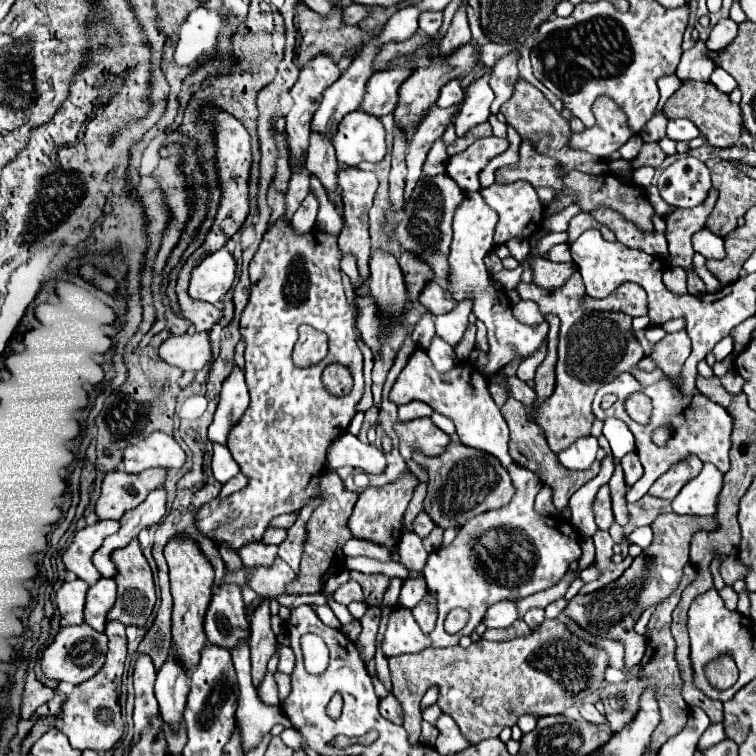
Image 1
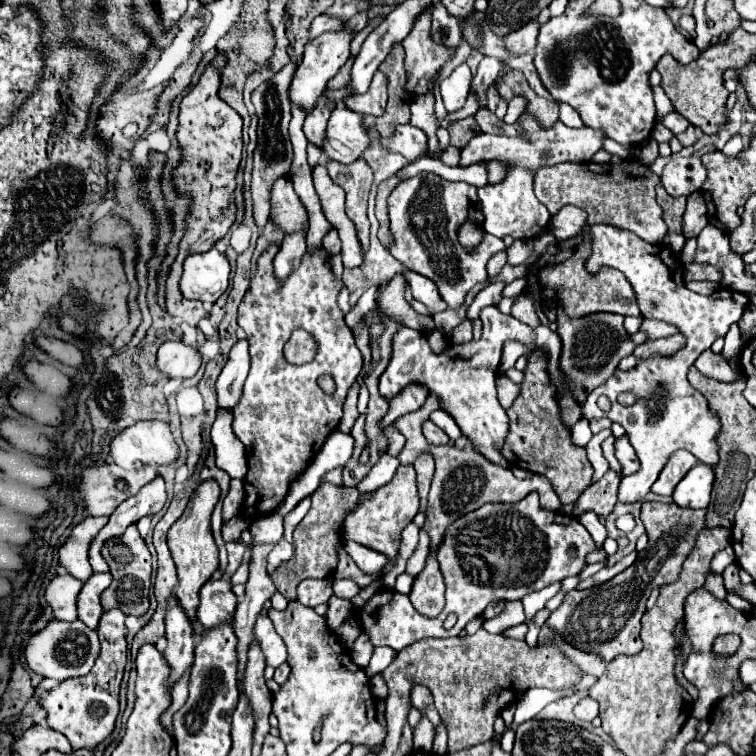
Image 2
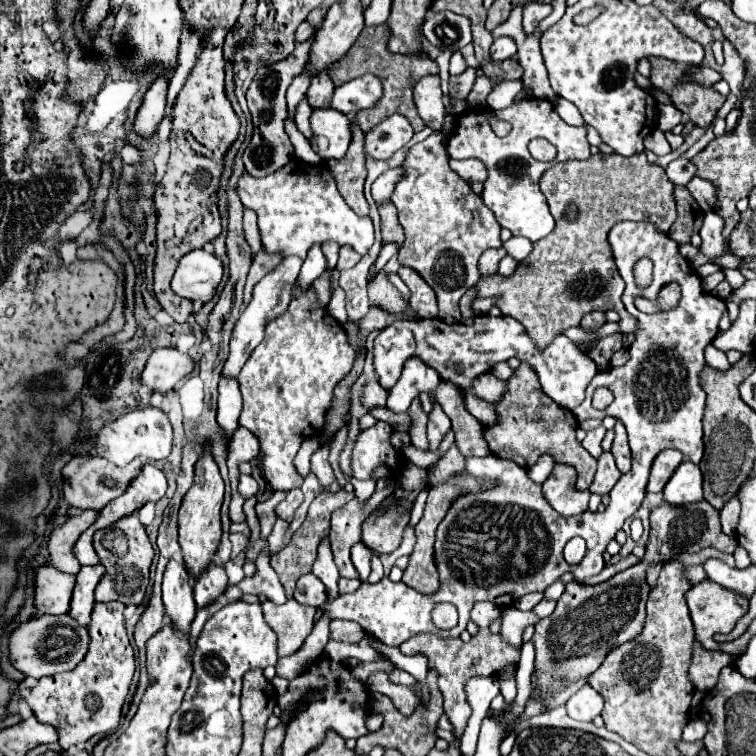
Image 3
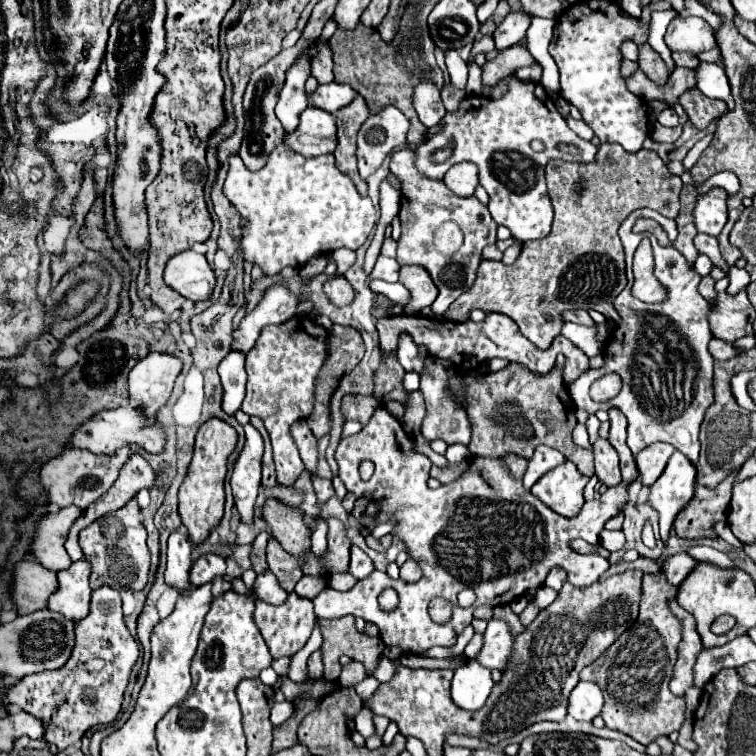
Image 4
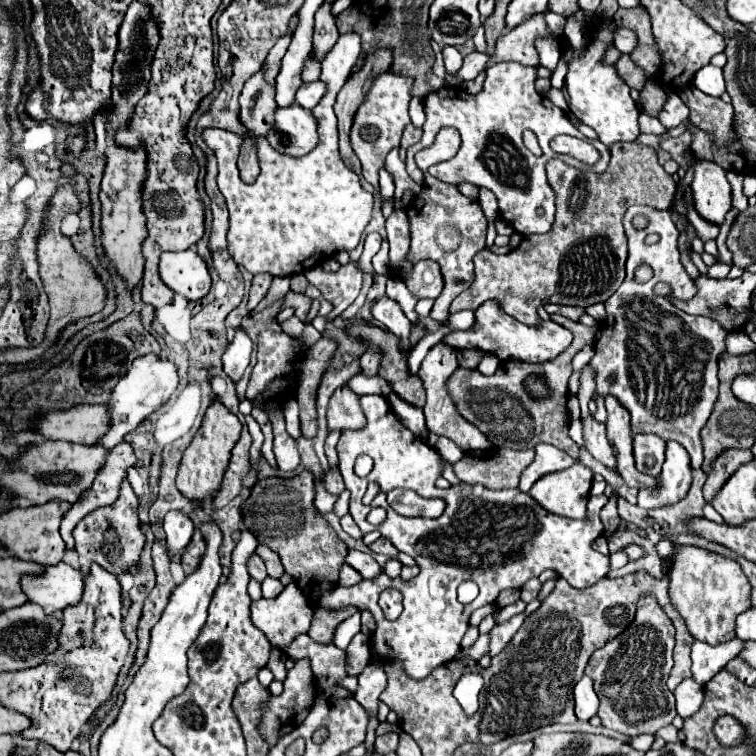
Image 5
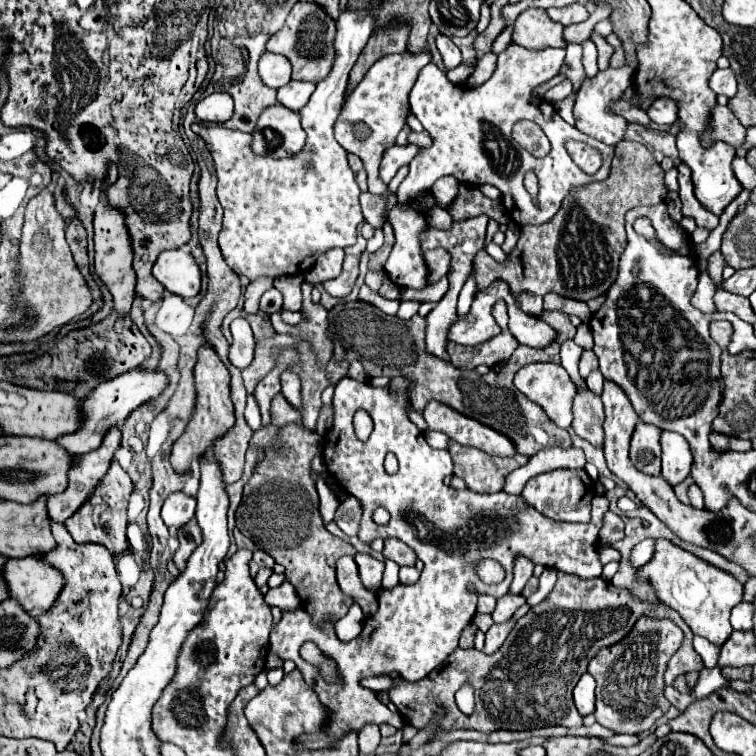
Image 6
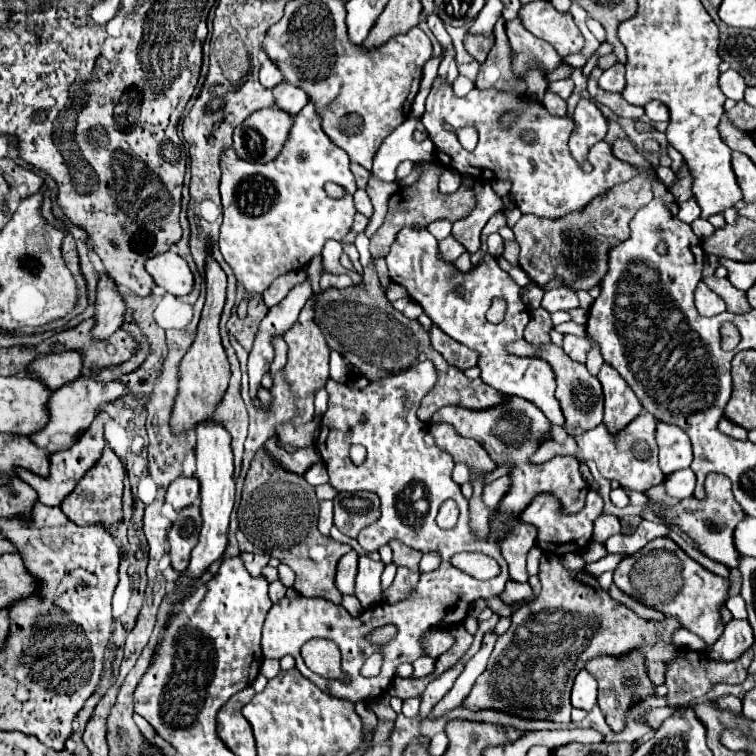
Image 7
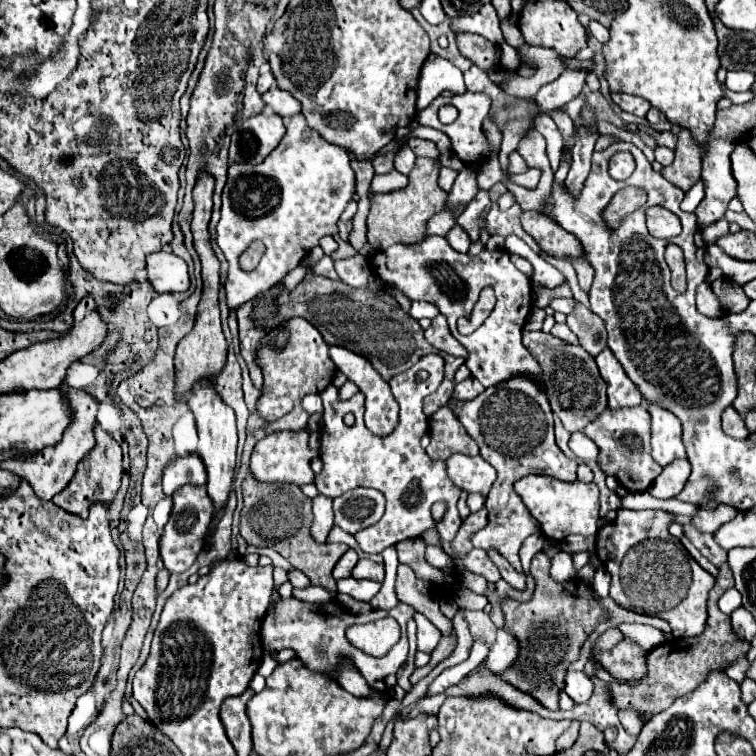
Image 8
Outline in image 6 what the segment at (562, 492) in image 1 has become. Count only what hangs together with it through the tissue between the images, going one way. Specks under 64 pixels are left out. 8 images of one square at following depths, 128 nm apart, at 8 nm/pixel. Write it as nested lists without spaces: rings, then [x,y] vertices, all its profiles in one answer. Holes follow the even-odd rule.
[[[340,302],[328,314],[328,322],[330,322],[328,328],[340,340],[342,348],[346,348],[354,358],[358,358],[364,364],[366,372],[372,378],[374,376],[388,376],[388,378],[406,376],[412,384],[410,396],[412,396],[412,406],[416,410],[424,410],[424,406],[430,400],[438,400],[442,404],[448,404],[456,412],[468,418],[474,418],[480,424],[494,428],[496,432],[502,432],[504,436],[510,436],[510,440],[514,440],[516,452],[524,456],[534,456],[538,450],[548,446],[560,446],[560,448],[572,446],[570,434],[560,430],[556,424],[552,424],[546,412],[538,404],[530,402],[524,394],[518,394],[518,390],[512,384],[514,374],[526,364],[534,364],[534,362],[560,364],[560,344],[566,340],[572,340],[576,334],[576,326],[572,326],[568,314],[542,312],[540,318],[552,324],[552,328],[558,332],[558,338],[544,350],[518,346],[510,356],[510,360],[490,368],[490,372],[486,374],[486,390],[482,388],[484,382],[476,370],[460,370],[460,368],[454,368],[450,362],[444,362],[440,358],[426,354],[426,344],[424,344],[426,320],[418,314],[412,316],[408,322],[402,322],[400,318],[388,316],[364,302],[354,302],[354,304]]]

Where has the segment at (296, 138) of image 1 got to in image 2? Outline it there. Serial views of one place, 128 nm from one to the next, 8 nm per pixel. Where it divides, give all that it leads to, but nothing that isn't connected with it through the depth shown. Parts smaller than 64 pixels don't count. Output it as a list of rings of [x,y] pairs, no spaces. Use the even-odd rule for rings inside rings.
[[[344,26],[340,32],[322,34],[318,38],[314,38],[306,46],[304,58],[298,64],[296,74],[294,74],[294,80],[290,84],[290,100],[292,100],[292,104],[296,104],[298,108],[302,108],[304,112],[310,112],[310,108],[314,108],[314,104],[320,98],[320,94],[326,90],[328,80],[334,78],[338,74],[338,70],[344,66],[344,62],[348,60],[348,56],[350,56],[350,42],[352,42],[352,34]]]

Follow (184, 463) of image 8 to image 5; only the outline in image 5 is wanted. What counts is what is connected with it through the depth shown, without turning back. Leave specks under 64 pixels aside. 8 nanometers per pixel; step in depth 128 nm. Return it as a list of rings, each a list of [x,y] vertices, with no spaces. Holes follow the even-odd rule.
[[[168,512],[164,518],[164,530],[166,530],[168,556],[174,556],[176,552],[188,546],[194,526],[192,526],[192,520],[182,512]]]

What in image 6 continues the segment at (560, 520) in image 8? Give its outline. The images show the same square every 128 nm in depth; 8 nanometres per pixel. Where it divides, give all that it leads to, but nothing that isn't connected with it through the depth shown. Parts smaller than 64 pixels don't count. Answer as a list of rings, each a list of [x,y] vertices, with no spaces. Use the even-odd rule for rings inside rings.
[[[342,378],[334,392],[334,426],[324,436],[322,454],[328,472],[362,504],[358,538],[370,544],[376,536],[394,536],[422,558],[424,570],[412,586],[398,583],[390,590],[380,586],[374,592],[378,598],[378,612],[366,618],[362,634],[352,642],[340,642],[332,624],[314,628],[306,610],[282,614],[280,624],[270,634],[270,650],[282,660],[296,662],[306,684],[318,694],[320,704],[328,710],[328,722],[326,728],[322,728],[322,734],[302,736],[296,744],[298,748],[330,748],[346,732],[360,732],[366,724],[390,724],[400,730],[404,720],[386,710],[376,698],[376,692],[362,688],[360,680],[388,672],[396,672],[408,682],[426,678],[458,648],[460,632],[476,614],[476,598],[480,594],[500,598],[508,592],[516,556],[526,556],[532,564],[542,564],[586,580],[602,574],[602,562],[596,552],[602,516],[608,510],[608,500],[602,494],[592,498],[592,520],[588,524],[570,524],[542,516],[536,508],[526,504],[522,496],[510,496],[506,492],[484,496],[446,486],[442,480],[453,474],[452,458],[446,450],[430,448],[422,432],[408,420],[404,410],[404,396],[408,394],[406,386],[406,378],[394,378],[392,388],[374,388],[352,378]],[[356,410],[366,410],[374,422],[374,430],[366,442],[358,440],[352,426]],[[388,452],[392,452],[400,464],[398,472],[392,476],[384,472],[384,456]],[[378,506],[390,512],[390,522],[386,526],[376,526],[372,522],[372,512]],[[484,558],[502,564],[506,570],[506,580],[502,584],[482,584],[474,564]],[[468,584],[476,586],[476,594],[466,590]],[[304,642],[314,642],[326,658],[336,662],[338,682],[326,682],[318,666],[300,658],[298,650]]]

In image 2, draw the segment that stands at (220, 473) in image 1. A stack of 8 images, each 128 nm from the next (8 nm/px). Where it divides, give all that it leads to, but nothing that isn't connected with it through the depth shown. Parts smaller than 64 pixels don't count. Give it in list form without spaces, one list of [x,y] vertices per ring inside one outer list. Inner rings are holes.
[[[218,410],[218,418],[212,424],[212,444],[216,452],[216,466],[230,478],[244,480],[248,472],[246,450],[232,432],[232,412]]]

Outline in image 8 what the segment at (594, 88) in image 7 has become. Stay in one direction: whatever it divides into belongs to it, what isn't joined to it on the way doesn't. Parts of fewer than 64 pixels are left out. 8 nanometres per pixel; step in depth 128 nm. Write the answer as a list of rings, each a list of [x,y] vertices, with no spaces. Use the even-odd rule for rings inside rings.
[[[610,92],[610,98],[612,98],[614,104],[620,106],[620,110],[624,110],[624,112],[628,112],[628,114],[636,114],[636,116],[640,116],[640,118],[644,118],[646,112],[650,110],[650,104],[648,104],[646,100],[634,98],[634,96],[630,96],[630,94],[612,94],[612,92]]]

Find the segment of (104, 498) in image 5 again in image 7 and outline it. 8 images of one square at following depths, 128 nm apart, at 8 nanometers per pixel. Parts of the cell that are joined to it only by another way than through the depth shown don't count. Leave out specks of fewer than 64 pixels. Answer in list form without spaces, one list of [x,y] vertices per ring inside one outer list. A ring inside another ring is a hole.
[[[100,412],[94,420],[94,424],[78,438],[78,444],[74,444],[72,448],[68,450],[62,450],[62,452],[54,452],[52,458],[50,458],[50,476],[48,478],[42,478],[42,476],[36,476],[32,472],[26,472],[22,468],[18,468],[20,472],[20,478],[30,484],[36,492],[38,492],[38,500],[46,506],[60,506],[62,500],[76,488],[78,480],[82,480],[82,476],[100,460],[102,456],[102,448],[106,446],[106,440],[104,440],[104,424],[110,420],[110,416],[106,412]]]

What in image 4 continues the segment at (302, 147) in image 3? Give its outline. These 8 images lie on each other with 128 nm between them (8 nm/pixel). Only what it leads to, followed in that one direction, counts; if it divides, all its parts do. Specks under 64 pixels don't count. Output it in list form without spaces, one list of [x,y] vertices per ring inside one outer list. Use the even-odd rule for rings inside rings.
[[[302,52],[296,64],[288,70],[286,84],[276,104],[276,116],[282,122],[284,132],[294,132],[294,128],[298,128],[298,114],[302,114],[302,110],[308,106],[308,98],[304,94],[304,82],[310,76],[310,62],[306,54],[308,52]]]

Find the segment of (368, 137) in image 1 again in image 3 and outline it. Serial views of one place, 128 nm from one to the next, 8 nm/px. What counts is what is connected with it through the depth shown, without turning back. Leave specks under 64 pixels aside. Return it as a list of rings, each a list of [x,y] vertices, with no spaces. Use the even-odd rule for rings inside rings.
[[[324,108],[312,112],[310,122],[314,132],[312,148],[316,154],[326,160],[346,156],[346,148],[352,140],[352,120],[346,114],[336,112],[334,108]]]

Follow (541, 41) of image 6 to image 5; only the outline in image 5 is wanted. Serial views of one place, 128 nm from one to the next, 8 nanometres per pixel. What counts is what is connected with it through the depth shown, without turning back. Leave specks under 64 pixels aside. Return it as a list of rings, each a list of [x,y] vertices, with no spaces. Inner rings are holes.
[[[536,14],[524,20],[520,26],[498,38],[496,50],[490,56],[486,68],[498,62],[520,62],[524,66],[536,66],[538,52],[534,48],[534,40],[536,36],[546,36],[546,34],[548,34],[548,26],[544,22],[544,14]]]

